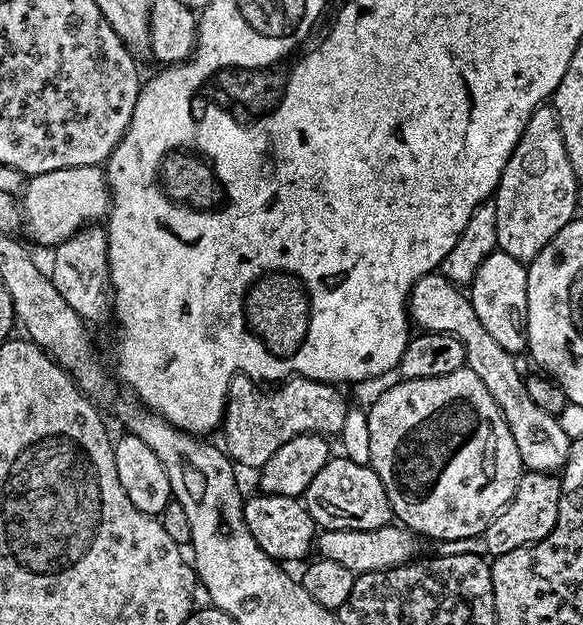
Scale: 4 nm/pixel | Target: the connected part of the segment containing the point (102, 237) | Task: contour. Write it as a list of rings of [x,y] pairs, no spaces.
[[[100,224],[86,225],[75,235],[52,250],[53,269],[48,275],[55,283],[55,291],[67,299],[68,305],[87,323],[101,321],[111,313],[109,284],[109,234]]]

